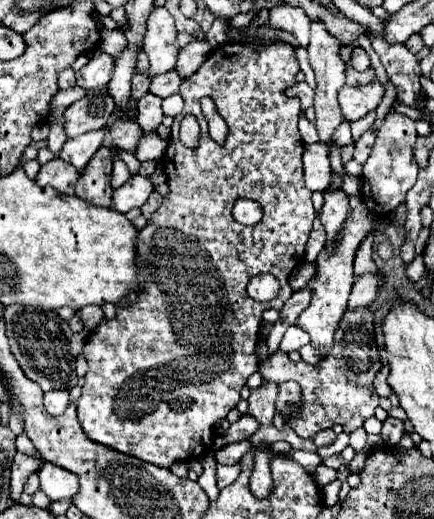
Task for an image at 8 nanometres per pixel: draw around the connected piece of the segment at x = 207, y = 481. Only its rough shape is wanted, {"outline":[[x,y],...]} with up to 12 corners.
{"outline":[[211,451],[201,455],[203,473],[197,483],[211,499],[217,499],[219,487],[215,479],[217,463],[211,459]]}

